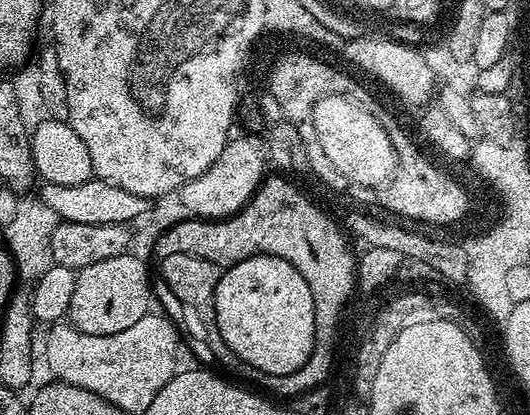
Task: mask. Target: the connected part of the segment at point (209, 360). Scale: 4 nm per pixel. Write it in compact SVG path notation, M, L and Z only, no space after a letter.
M173 254L158 260L160 273L154 276L154 296L165 313L174 321L181 333L188 335L188 348L196 355L197 365L215 370L225 377L232 378L238 369L236 355L228 350L220 337L216 321L216 287L222 269L203 258L189 254Z

